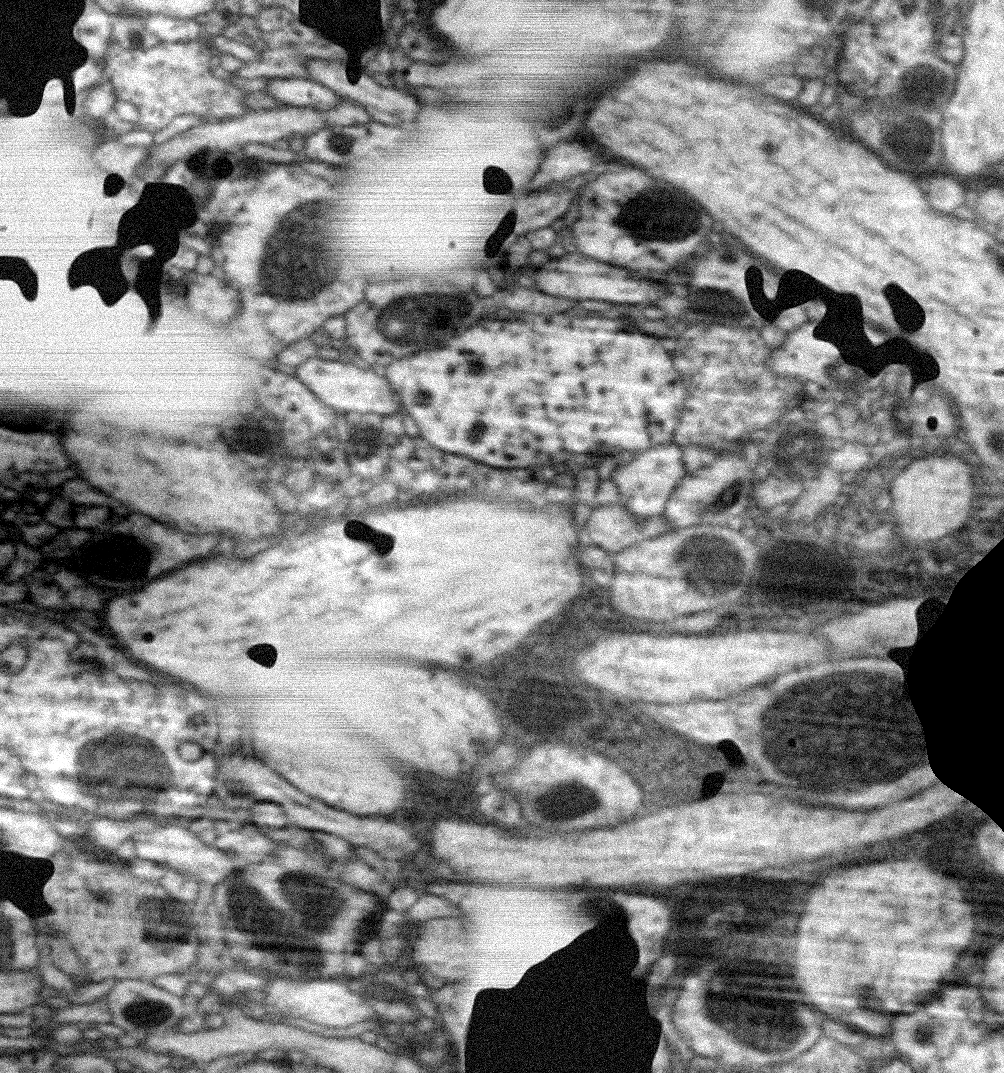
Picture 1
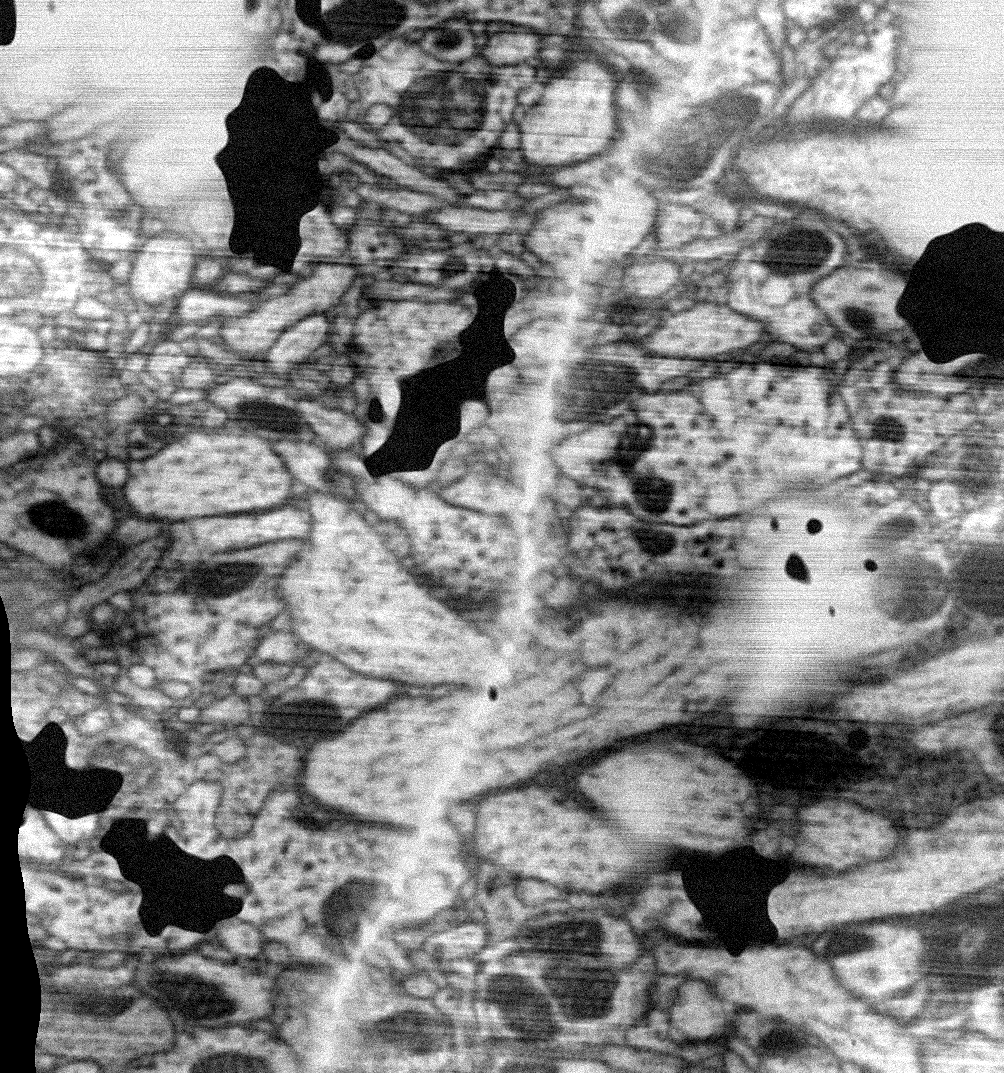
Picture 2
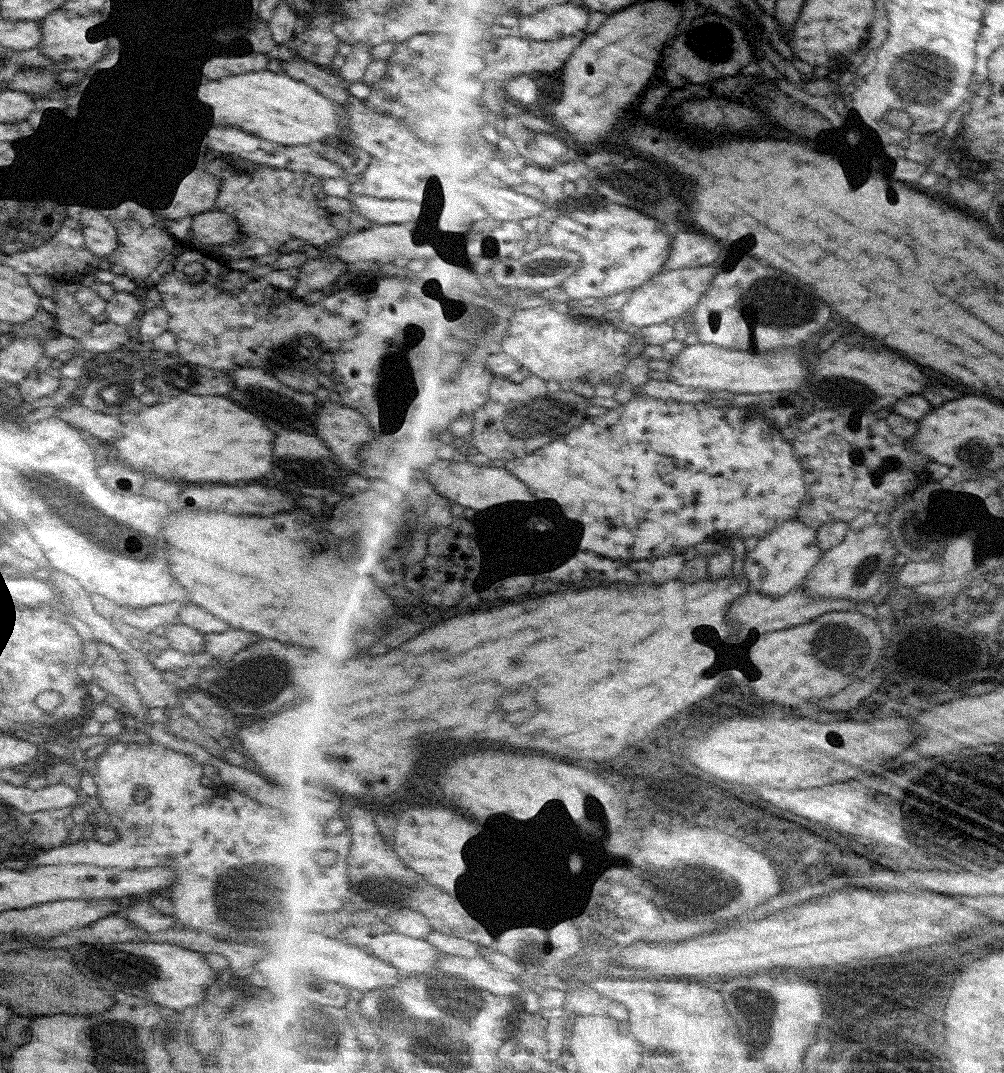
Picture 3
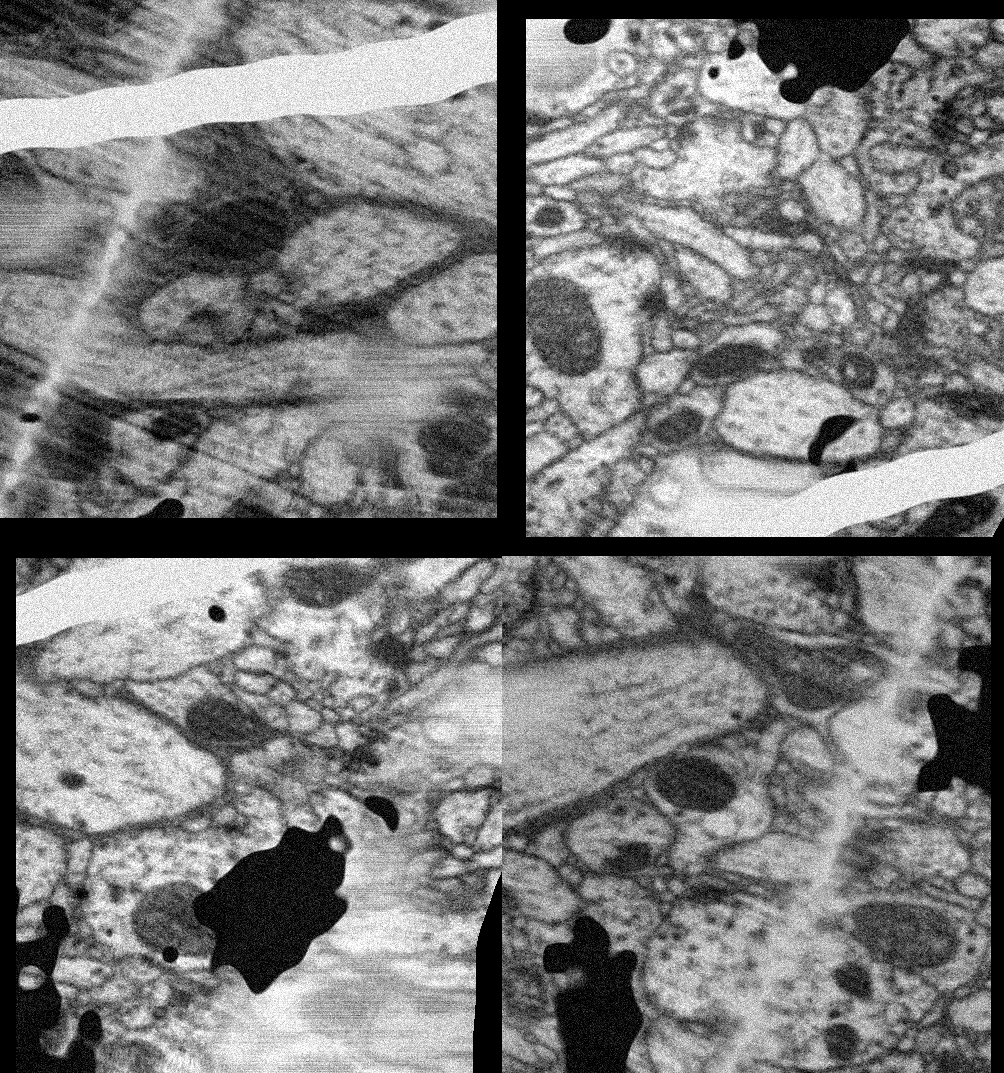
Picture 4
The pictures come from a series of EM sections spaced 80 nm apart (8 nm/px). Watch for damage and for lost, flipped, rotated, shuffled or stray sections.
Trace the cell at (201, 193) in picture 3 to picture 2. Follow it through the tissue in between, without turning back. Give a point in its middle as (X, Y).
(163, 269)

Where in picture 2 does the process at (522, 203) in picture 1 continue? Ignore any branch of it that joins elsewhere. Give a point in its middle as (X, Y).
(647, 280)

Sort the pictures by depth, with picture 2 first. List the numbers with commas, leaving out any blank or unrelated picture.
2, 4, 1, 3

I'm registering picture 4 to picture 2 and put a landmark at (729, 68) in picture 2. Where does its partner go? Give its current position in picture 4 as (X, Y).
(752, 592)

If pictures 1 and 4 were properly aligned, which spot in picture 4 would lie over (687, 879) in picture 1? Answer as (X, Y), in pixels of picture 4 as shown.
(86, 387)

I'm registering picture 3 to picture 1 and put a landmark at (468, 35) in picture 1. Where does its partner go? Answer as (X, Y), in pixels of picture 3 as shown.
(577, 131)

